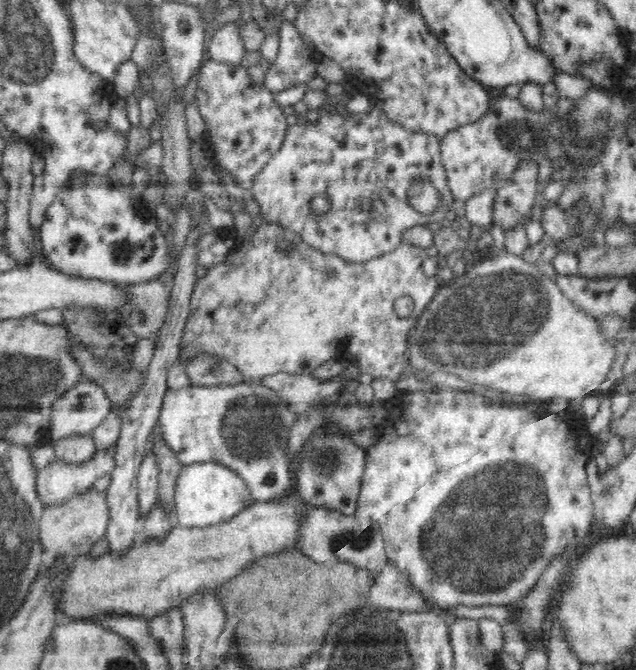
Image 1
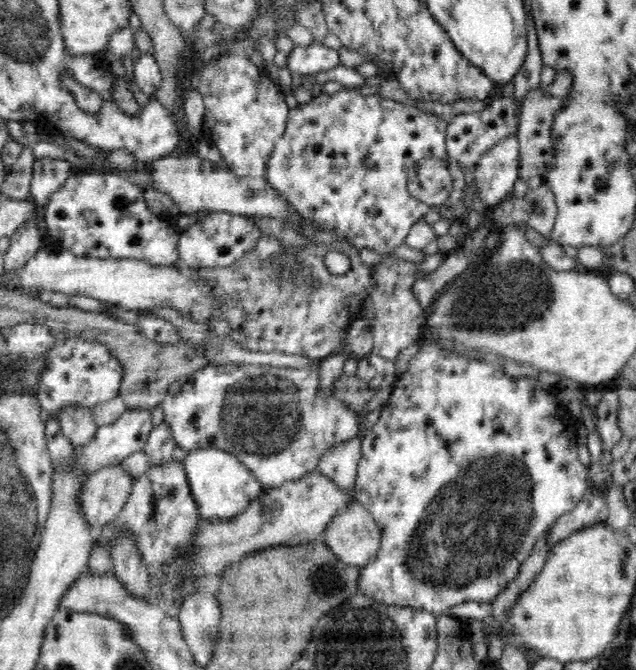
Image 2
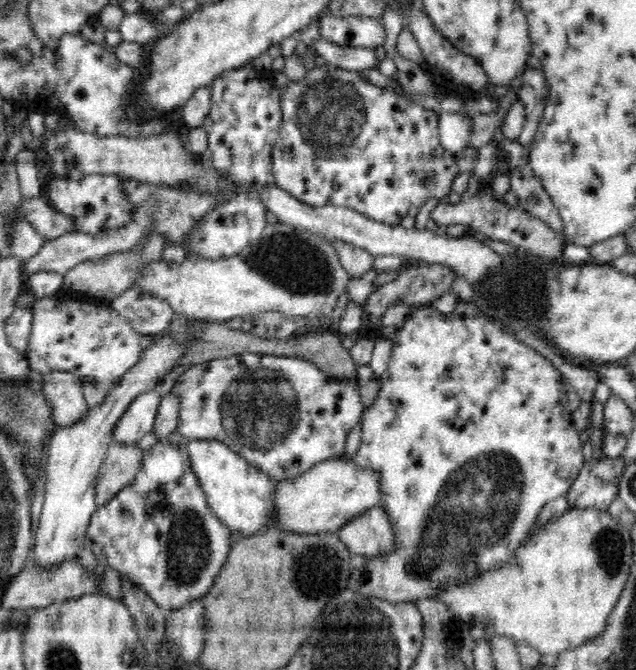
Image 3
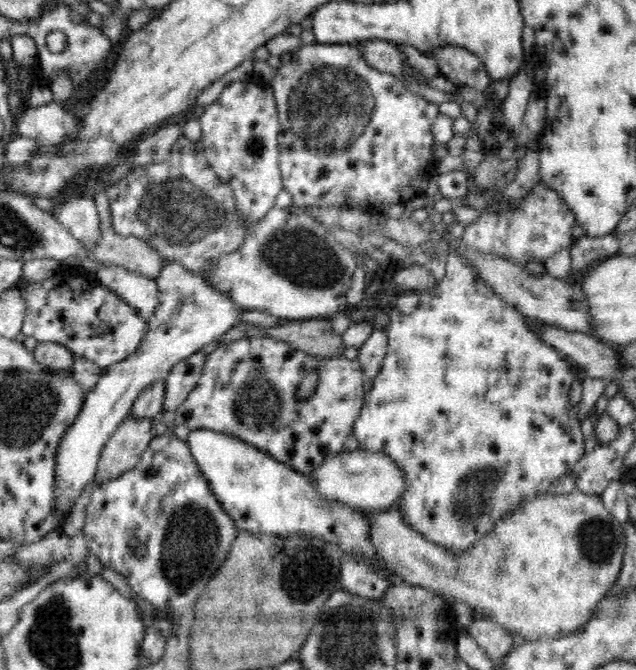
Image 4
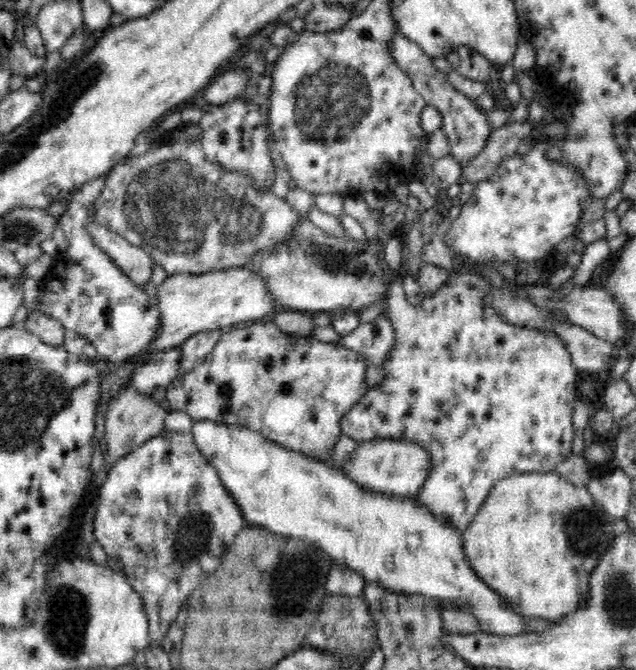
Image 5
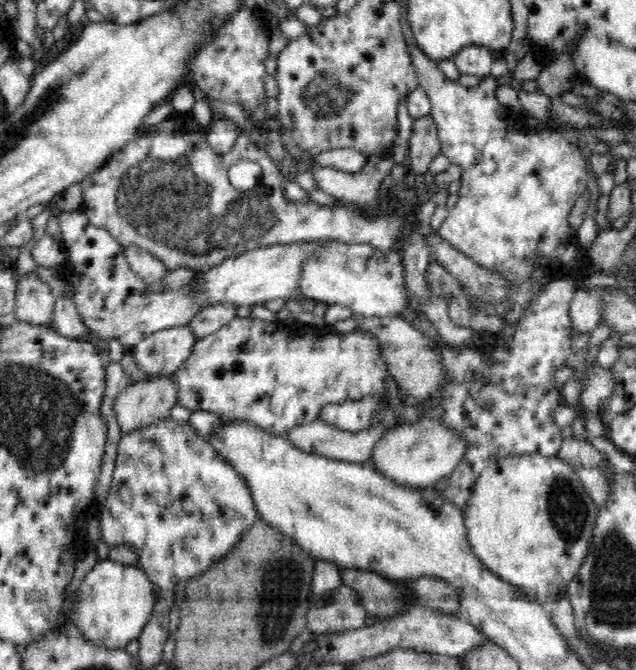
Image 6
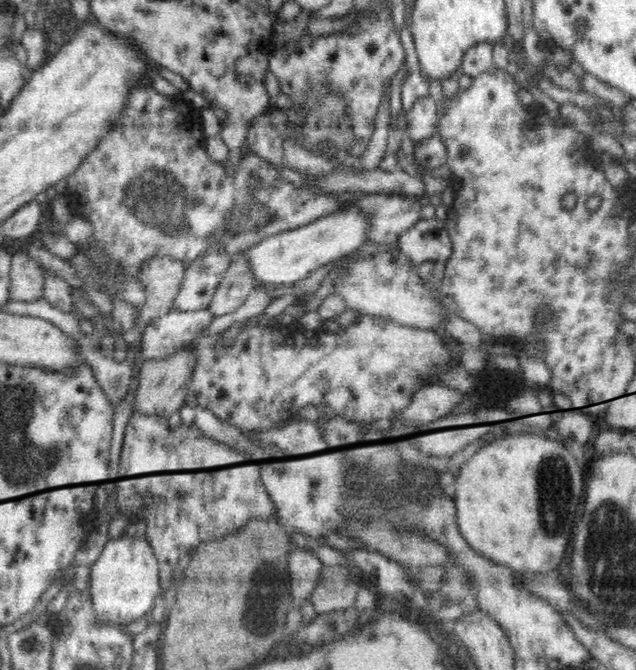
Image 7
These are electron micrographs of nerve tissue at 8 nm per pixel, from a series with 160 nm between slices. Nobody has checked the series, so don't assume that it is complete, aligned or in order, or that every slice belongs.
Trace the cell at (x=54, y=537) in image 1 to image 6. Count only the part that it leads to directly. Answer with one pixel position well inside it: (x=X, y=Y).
(x=144, y=403)

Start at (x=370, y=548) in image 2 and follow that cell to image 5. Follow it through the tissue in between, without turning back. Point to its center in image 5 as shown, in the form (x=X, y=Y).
(x=535, y=541)

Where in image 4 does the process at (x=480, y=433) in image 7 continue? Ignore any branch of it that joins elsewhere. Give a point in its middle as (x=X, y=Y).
(x=361, y=479)

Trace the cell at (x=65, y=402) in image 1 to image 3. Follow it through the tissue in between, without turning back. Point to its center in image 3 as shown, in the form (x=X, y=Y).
(x=89, y=338)

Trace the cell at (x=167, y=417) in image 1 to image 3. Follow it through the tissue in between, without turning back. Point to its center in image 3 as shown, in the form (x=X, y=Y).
(x=282, y=414)

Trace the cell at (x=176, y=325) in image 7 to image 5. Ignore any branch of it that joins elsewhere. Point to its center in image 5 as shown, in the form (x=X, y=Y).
(x=159, y=371)

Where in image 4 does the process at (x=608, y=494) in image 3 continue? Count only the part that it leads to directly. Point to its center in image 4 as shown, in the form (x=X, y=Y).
(x=594, y=471)

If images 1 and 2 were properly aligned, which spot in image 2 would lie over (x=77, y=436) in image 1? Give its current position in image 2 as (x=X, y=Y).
(x=85, y=431)

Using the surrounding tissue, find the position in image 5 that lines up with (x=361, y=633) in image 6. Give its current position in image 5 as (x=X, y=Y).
(x=361, y=633)

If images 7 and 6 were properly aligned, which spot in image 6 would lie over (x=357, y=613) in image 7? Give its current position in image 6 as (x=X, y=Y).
(x=359, y=623)

